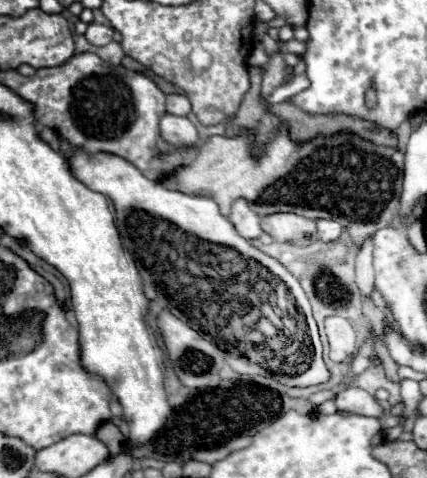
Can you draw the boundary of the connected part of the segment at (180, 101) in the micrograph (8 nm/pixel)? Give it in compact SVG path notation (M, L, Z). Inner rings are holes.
M167 95L167 111L185 117L191 111L191 103L185 95Z

